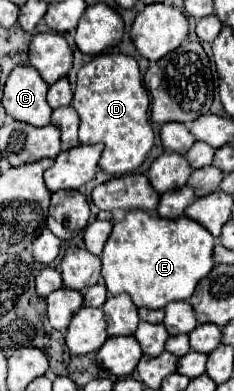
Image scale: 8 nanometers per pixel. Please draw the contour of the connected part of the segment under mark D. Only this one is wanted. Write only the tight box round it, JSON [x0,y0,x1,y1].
[72,53,154,177]

